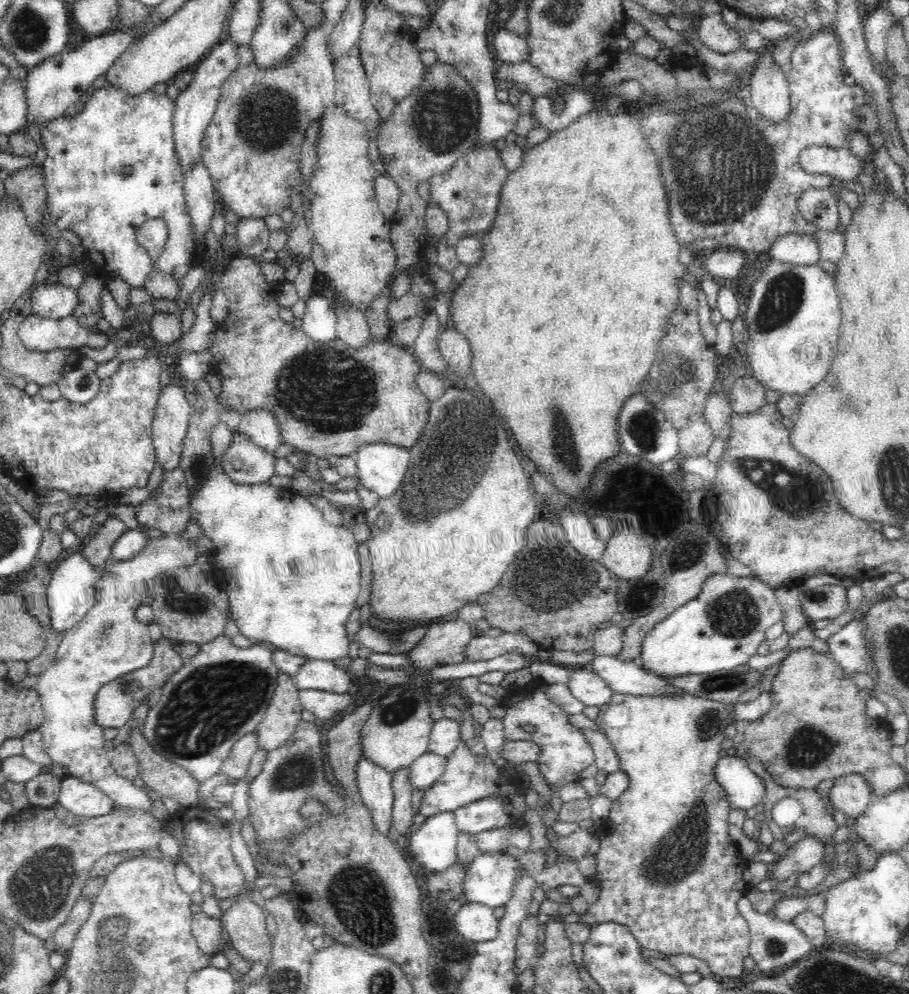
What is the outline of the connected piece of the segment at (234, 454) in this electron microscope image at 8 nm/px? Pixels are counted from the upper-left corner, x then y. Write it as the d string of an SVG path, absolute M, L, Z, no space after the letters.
M232 436L230 446L221 456L221 467L236 484L258 485L268 483L276 475L276 457L254 445L248 436Z

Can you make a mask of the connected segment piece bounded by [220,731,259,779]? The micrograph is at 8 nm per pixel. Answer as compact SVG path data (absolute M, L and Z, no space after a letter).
M252 731L245 734L234 743L228 758L222 762L221 772L230 778L244 777L252 757L258 749L258 733Z

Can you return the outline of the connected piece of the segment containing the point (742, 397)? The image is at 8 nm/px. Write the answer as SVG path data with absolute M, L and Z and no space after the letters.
M745 375L736 380L728 398L733 413L749 414L766 404L766 388L756 382L752 376Z

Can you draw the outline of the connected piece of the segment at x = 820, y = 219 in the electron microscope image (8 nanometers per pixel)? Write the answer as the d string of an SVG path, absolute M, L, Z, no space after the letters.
M808 188L798 198L798 209L802 216L822 230L840 230L838 196L826 188Z

